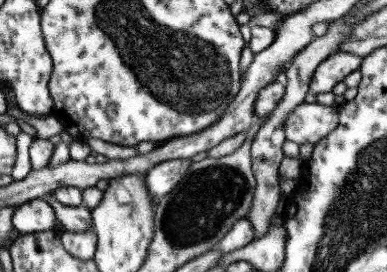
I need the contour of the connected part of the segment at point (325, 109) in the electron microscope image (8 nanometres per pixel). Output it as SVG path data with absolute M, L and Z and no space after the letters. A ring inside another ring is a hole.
M302 102L290 110L283 120L284 137L298 145L314 145L338 125L337 111L334 106L317 102Z

